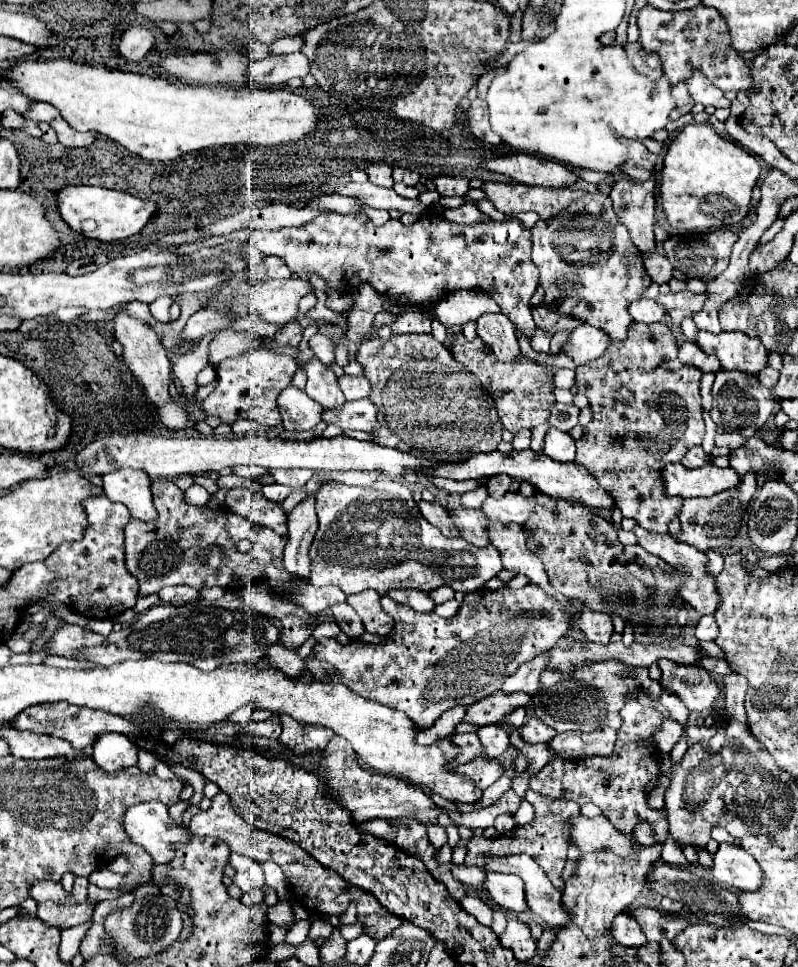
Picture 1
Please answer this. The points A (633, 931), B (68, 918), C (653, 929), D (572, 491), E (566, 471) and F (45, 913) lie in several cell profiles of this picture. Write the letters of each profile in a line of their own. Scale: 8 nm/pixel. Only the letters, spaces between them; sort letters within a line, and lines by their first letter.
A
B F
C
D E

